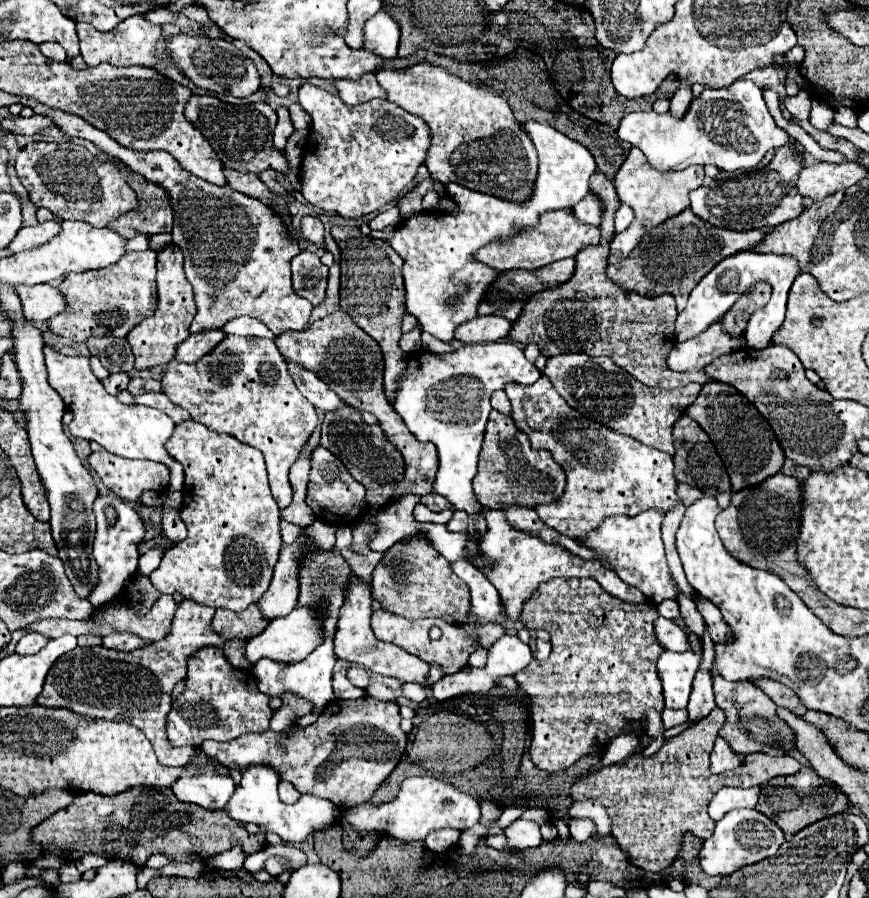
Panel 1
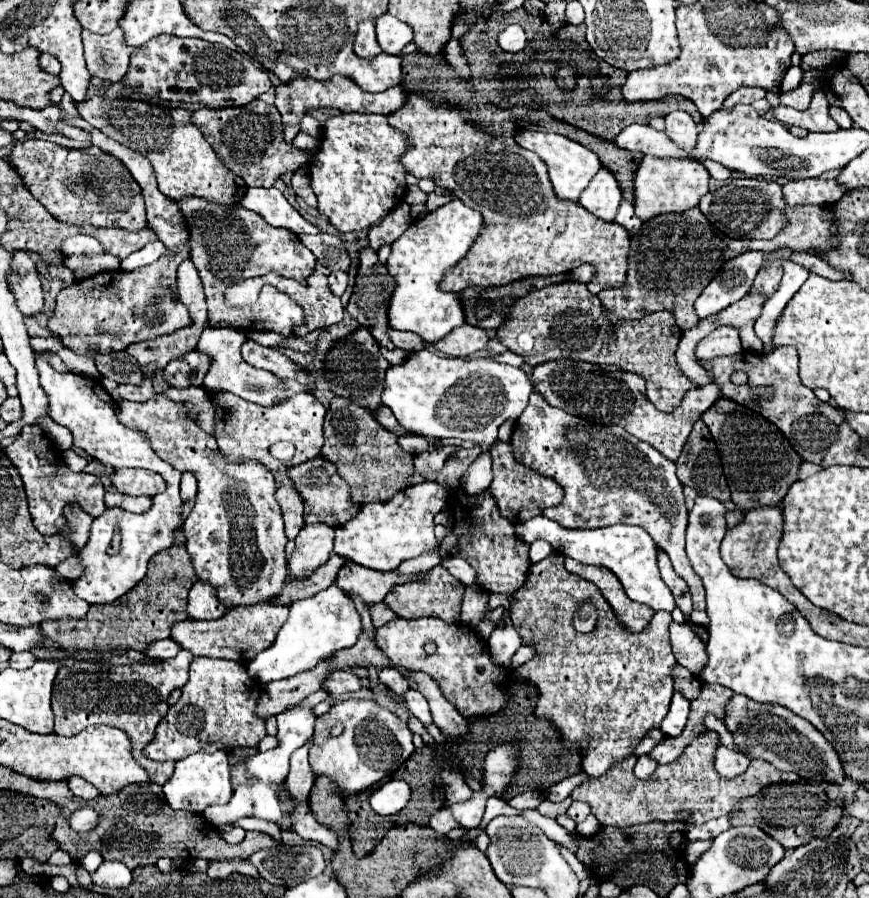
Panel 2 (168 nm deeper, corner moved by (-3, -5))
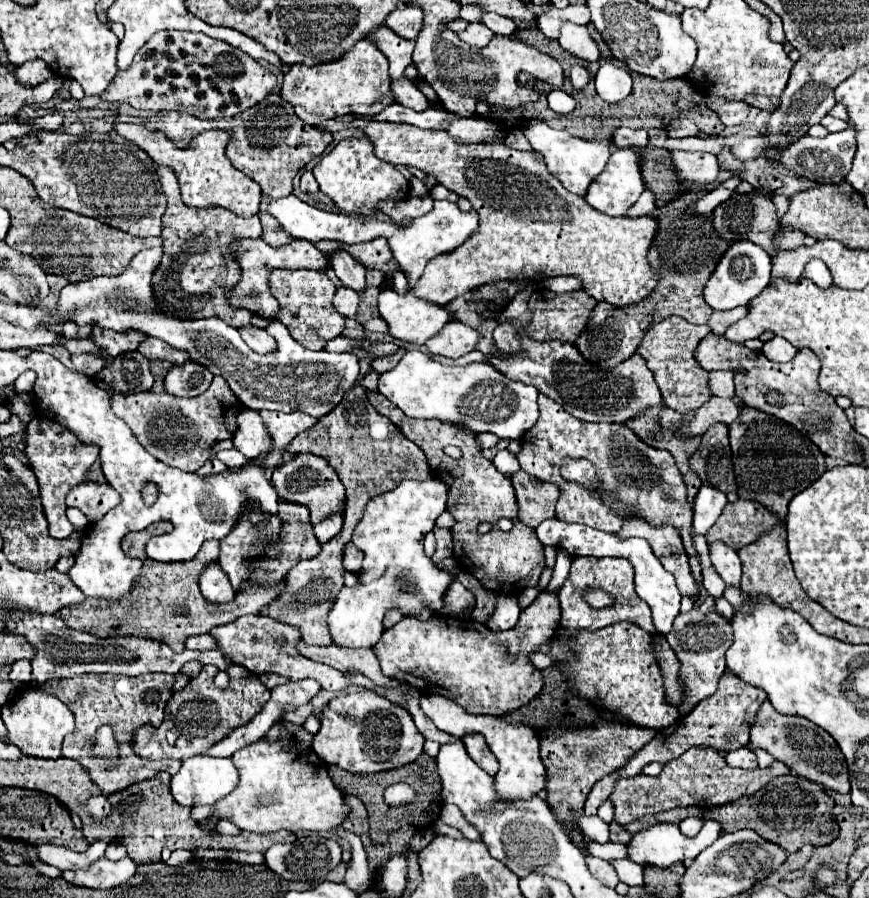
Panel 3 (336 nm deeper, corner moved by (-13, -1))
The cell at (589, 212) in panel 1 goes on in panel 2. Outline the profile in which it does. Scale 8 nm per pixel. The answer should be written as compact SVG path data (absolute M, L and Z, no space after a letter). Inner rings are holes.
M602 167L594 175L590 185L584 189L578 203L584 209L588 209L592 215L596 215L598 219L614 221L616 211L618 211L618 207L622 203L622 191L620 191L618 181L612 175L612 171Z

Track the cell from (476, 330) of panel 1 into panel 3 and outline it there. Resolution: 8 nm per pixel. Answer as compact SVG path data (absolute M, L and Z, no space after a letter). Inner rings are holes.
M452 321L442 329L442 333L428 339L426 347L434 355L458 359L460 355L474 351L480 339L482 339L482 333L478 329L470 325L462 325L460 321Z

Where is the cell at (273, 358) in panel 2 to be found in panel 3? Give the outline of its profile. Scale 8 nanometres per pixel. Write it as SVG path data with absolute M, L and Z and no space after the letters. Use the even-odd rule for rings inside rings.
M248 325L248 327L240 327L240 333L242 333L242 339L246 341L246 345L252 351L256 351L260 355L274 353L274 339L264 329Z

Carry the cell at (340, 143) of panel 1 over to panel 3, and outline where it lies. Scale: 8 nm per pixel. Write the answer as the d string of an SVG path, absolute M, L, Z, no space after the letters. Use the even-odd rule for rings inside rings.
M366 135L346 137L334 145L330 153L326 153L312 169L320 191L326 193L338 209L354 215L376 215L380 213L382 201L402 201L410 193L408 179L396 169L396 165L382 161L374 155L374 145Z

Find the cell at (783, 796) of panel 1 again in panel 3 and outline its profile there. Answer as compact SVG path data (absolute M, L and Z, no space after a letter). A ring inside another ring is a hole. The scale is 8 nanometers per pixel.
M784 775L772 779L764 789L756 791L750 797L742 797L734 803L706 809L706 819L716 819L722 823L724 833L734 833L738 829L754 829L760 837L780 845L788 853L802 849L806 843L810 845L826 845L836 837L836 827L822 835L818 831L818 823L824 823L832 817L834 799L818 785L798 775Z

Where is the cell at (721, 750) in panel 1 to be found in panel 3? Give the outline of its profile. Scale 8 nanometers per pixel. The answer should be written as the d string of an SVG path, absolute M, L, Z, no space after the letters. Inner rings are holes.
M746 747L726 753L726 763L730 767L742 767L742 769L756 769L758 767L756 755L750 749L746 749Z

